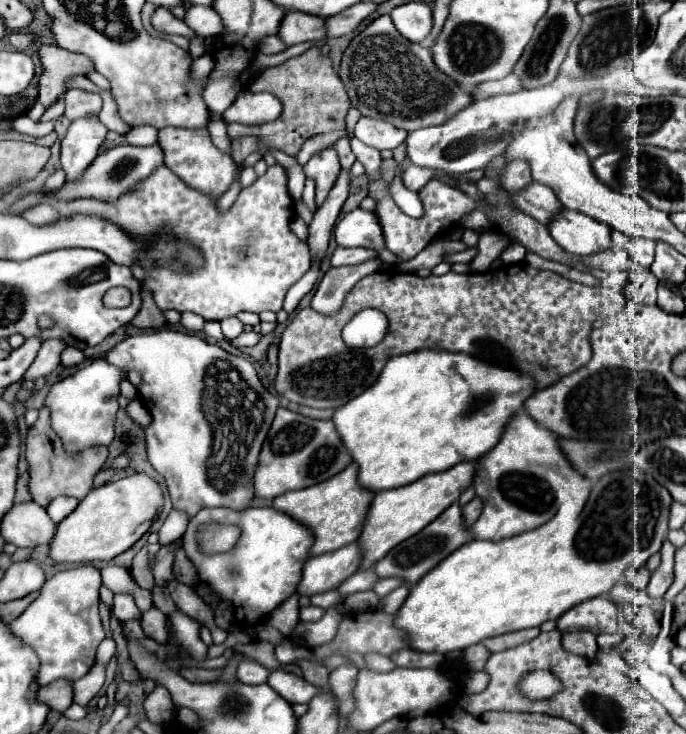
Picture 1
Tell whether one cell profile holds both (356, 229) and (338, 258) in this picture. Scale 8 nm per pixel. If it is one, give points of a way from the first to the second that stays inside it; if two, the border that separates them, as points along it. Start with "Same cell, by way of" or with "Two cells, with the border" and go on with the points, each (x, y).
Two cells, with the border (338, 246), (352, 248), (369, 248), (370, 250), (376, 251), (377, 255)

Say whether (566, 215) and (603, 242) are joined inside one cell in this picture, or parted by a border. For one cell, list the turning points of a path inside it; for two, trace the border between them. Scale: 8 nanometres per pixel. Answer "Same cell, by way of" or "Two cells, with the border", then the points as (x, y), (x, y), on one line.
Same cell, by way of (601, 233)

